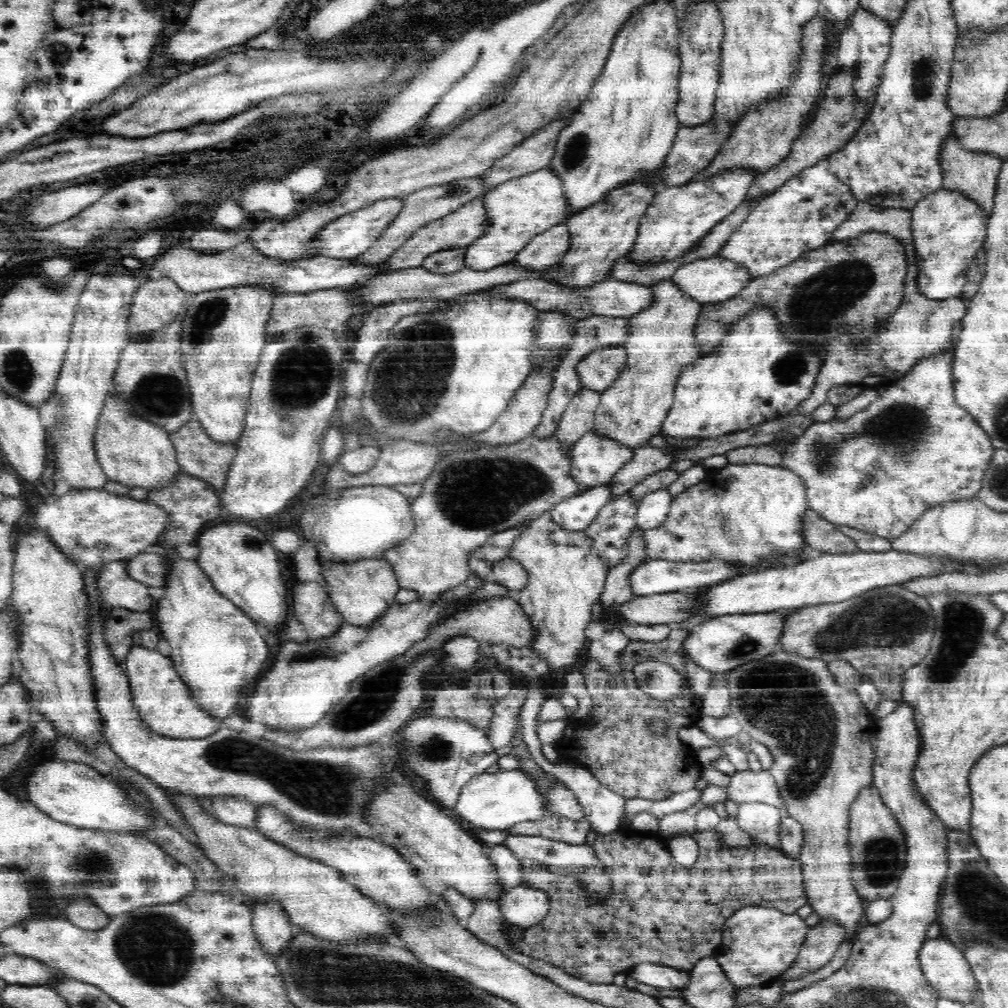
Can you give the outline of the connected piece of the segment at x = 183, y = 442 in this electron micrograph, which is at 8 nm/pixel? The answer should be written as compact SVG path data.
M198 419L190 420L180 430L170 433L170 439L172 439L177 452L177 463L180 471L188 472L193 476L208 481L217 490L223 488L226 475L229 474L229 468L232 466L234 457L237 454L236 443L228 444L227 442L214 440L202 428Z

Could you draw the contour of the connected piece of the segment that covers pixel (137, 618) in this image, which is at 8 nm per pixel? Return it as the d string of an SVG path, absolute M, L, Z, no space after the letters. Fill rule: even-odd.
M114 608L106 624L105 640L109 642L116 659L124 666L129 650L133 648L133 635L139 631L152 631L154 617L147 612L135 612L126 608Z

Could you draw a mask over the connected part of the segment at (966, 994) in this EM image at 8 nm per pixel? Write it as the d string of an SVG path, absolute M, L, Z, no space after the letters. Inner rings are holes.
M941 936L934 939L926 939L924 946L919 952L921 969L929 983L940 993L940 997L948 1000L955 1000L963 1004L974 998L980 998L980 985L973 969L964 953L953 941L946 940Z

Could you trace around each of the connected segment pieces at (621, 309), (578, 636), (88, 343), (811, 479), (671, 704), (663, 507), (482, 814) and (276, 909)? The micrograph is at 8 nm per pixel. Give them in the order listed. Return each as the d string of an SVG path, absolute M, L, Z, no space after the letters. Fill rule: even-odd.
M524 279L513 283L496 285L484 291L498 291L506 293L512 297L520 297L521 300L528 301L541 312L554 311L555 314L572 315L576 320L590 318L594 315L611 316L618 318L630 318L638 313L640 309L647 307L651 301L651 292L646 285L620 281L616 279L599 281L588 288L570 288L562 284L554 284L549 280Z
M545 512L532 519L507 549L507 556L516 563L522 564L527 571L527 584L516 594L516 598L525 613L529 614L534 629L537 630L537 639L531 642L532 649L544 660L551 672L558 672L560 668L566 672L571 665L579 665L576 662L578 654L582 654L588 648L589 641L584 630L593 621L594 611L599 606L599 599L611 570L609 562L606 562L600 551L596 551L592 546L594 539L585 532L585 529L566 529L558 525L549 512Z
M95 273L90 277L88 286L80 296L77 311L74 315L72 330L69 334L69 345L61 366L54 395L49 401L37 406L42 425L49 430L54 443L54 484L65 481L72 489L103 488L107 476L104 474L95 455L94 436L98 428L99 413L102 412L103 398L112 388L114 370L120 362L122 351L129 342L128 319L133 304L133 296L138 292L144 278L132 274L110 274L102 276Z
M950 347L942 353L926 356L854 415L814 421L785 450L783 465L803 480L810 509L835 525L843 524L891 541L908 531L928 508L943 501L977 497L996 448L985 429L956 401L953 350L954 347Z
M682 628L672 630L668 638L662 641L630 641L618 656L621 666L619 673L610 673L600 663L588 659L580 667L580 672L584 675L591 696L592 717L587 723L571 721L566 726L564 736L554 744L560 758L587 768L600 784L626 799L664 800L694 788L704 767L698 762L697 751L690 752L690 748L678 739L678 731L700 716L702 700L692 694L692 688L681 692L680 687L674 700L658 701L646 693L636 696L636 700L644 698L644 704L630 704L633 668L637 664L656 660L668 663L674 670L682 672L687 662L683 648L689 636L690 630ZM652 718L661 718L665 722L667 729L663 735L650 729Z
M656 489L642 496L637 506L637 526L644 529L660 526L668 516L673 498L668 489Z
M501 769L496 773L484 773L475 776L462 787L458 802L455 804L455 812L475 827L488 830L504 830L518 824L518 822L559 817L548 813L544 793L538 789L534 779L520 769Z
M275 900L254 902L252 926L266 953L274 958L275 954L282 952L296 935L287 914L282 910L281 904Z

